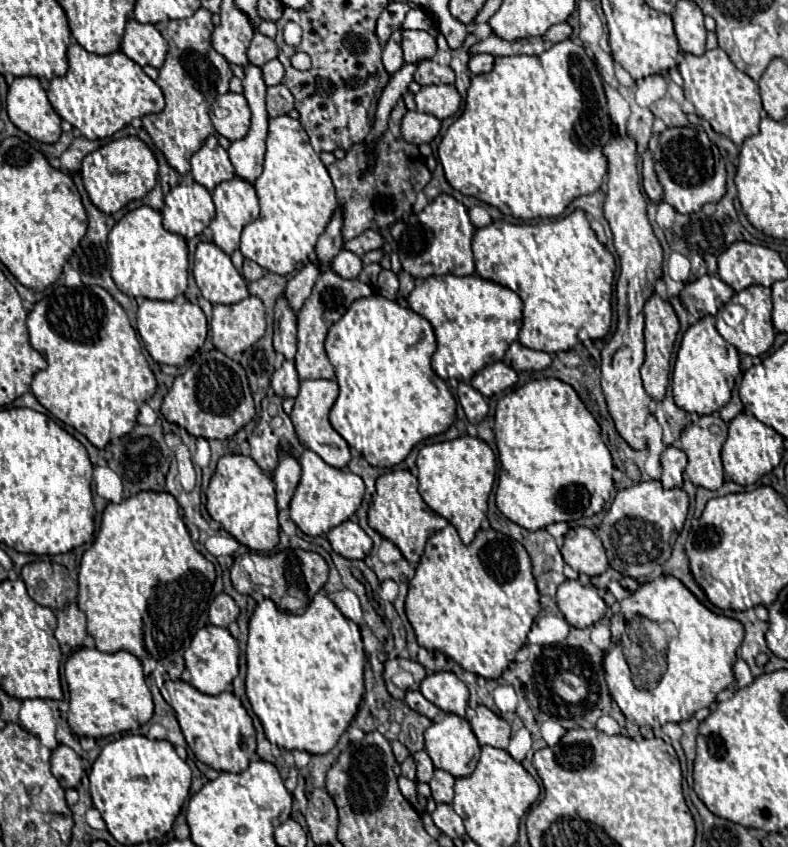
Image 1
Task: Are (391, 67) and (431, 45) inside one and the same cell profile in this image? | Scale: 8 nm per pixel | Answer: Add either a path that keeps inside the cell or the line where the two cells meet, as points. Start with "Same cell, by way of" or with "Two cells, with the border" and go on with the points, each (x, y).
Two cells, with the border (402, 29), (401, 48), (403, 49), (404, 59), (406, 63)

